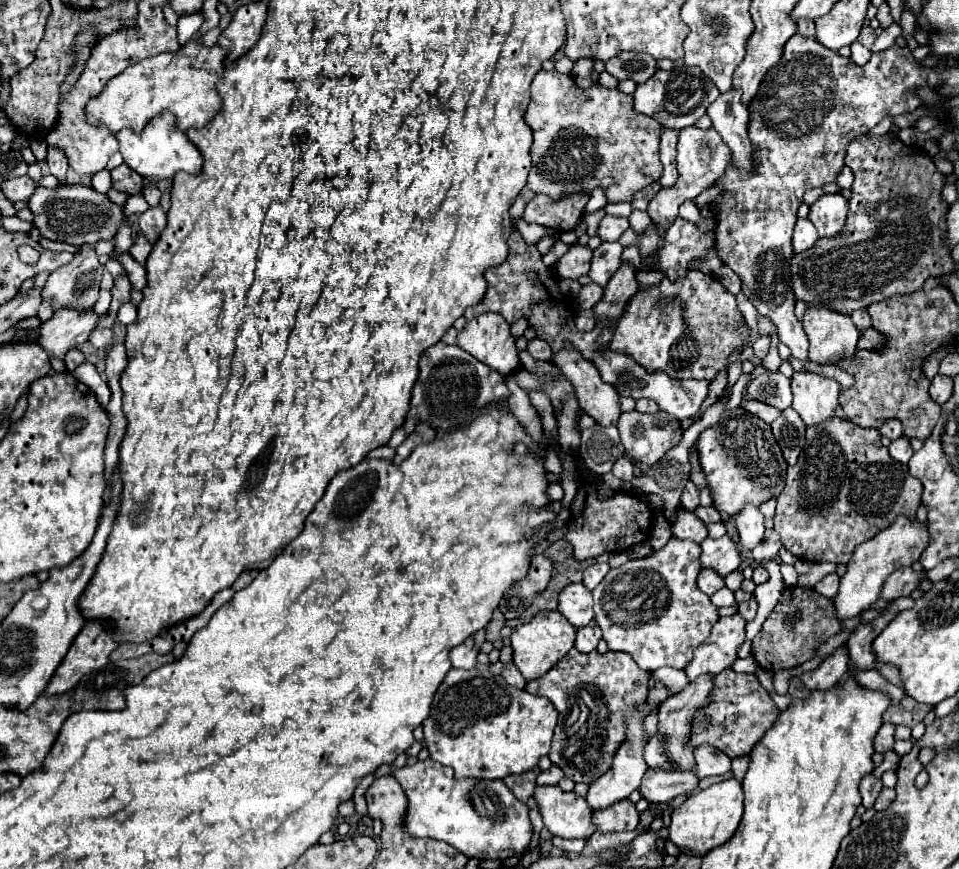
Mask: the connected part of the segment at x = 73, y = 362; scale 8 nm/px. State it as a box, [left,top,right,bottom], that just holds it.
[64,349,84,371]

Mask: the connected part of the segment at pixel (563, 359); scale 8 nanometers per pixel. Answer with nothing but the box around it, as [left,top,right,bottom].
[552,347,622,427]

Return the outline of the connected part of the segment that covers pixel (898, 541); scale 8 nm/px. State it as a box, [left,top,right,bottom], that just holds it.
[834,517,928,621]

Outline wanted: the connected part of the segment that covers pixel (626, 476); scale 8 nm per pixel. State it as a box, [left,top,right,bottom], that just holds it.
[612,455,634,481]

